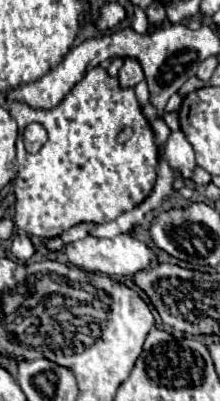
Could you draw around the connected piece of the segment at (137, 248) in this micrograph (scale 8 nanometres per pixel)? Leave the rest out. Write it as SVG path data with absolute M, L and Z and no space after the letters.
M118 234L112 240L106 238L94 238L94 236L86 236L78 242L66 244L66 256L72 264L88 270L88 272L104 272L108 276L134 276L140 270L146 270L150 266L150 262L156 260L156 254L140 240L128 236L128 234Z

